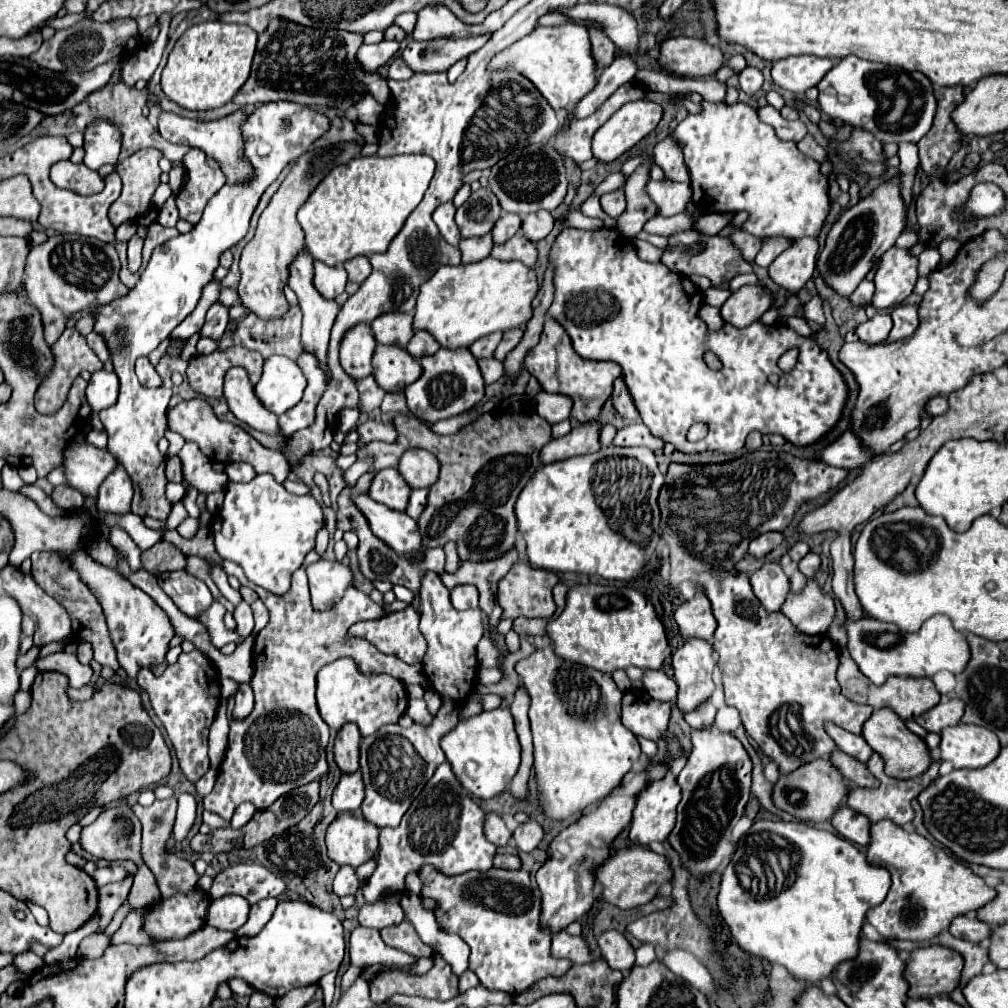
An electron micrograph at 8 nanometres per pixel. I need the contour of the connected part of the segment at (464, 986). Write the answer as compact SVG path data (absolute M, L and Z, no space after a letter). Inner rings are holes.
M468 970L459 978L459 993L464 993L478 984L480 984L478 977L474 972Z

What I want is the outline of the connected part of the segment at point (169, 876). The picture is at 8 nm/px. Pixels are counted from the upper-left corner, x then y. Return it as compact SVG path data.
M170 797L170 799L164 799L164 801L154 801L150 807L134 805L132 809L134 809L136 817L142 823L142 857L144 857L144 863L154 873L162 897L170 897L176 891L194 889L198 879L200 879L200 875L196 873L194 865L190 861L186 861L186 859L180 859L174 853L166 853L166 843L168 843L168 837L172 833L174 815L176 815L176 797Z

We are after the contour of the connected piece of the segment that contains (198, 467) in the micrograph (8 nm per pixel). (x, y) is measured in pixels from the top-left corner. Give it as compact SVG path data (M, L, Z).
M186 443L180 449L178 457L182 461L184 481L194 485L200 493L210 495L210 493L220 491L220 489L224 489L228 485L226 473L214 471L212 461L196 447L196 443Z

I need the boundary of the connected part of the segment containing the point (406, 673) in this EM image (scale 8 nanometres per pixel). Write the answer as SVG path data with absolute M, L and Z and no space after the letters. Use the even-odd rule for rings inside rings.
M224 561L222 567L226 569L228 575L238 577L238 581L242 585L250 585L258 593L258 597L262 599L262 603L266 605L266 609L270 613L268 625L256 635L256 641L254 641L254 677L252 677L254 711L246 719L230 719L228 751L226 751L226 757L218 771L212 793L204 797L204 809L214 811L222 819L230 821L234 809L244 801L250 801L258 811L262 811L268 805L272 805L278 797L282 797L284 793L288 793L296 787L302 787L306 783L312 783L314 779L320 779L322 775L326 775L326 771L328 771L328 761L326 761L328 725L322 721L318 707L316 707L316 697L314 697L316 673L320 671L320 667L324 667L330 661L336 661L338 657L352 657L356 661L358 669L368 675L385 673L397 678L402 683L422 683L422 681L426 681L426 677L424 677L422 665L411 666L394 655L384 655L364 639L352 639L352 637L348 639L346 631L352 623L364 621L364 619L378 619L384 615L384 609L378 603L374 603L366 593L362 593L358 587L354 587L354 585L348 587L346 595L330 611L314 611L304 567L300 567L292 575L292 587L284 595L274 595L274 593L250 583L244 577L242 569L232 561Z

